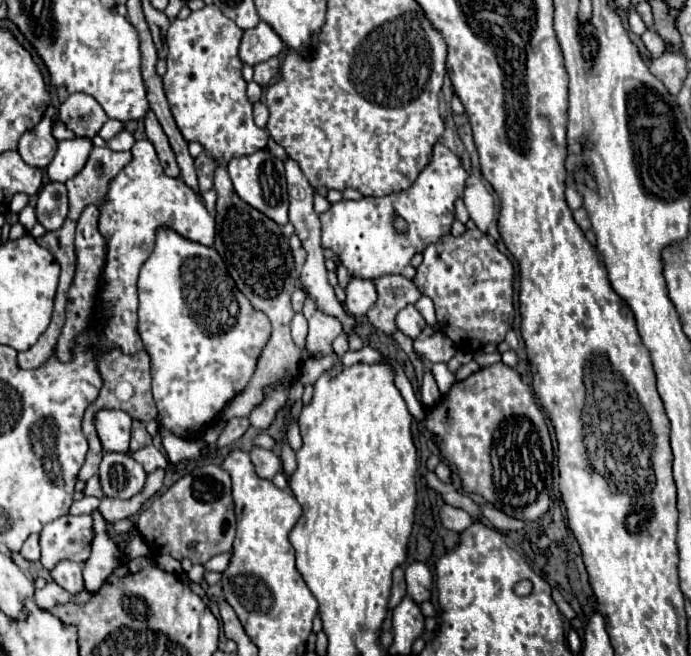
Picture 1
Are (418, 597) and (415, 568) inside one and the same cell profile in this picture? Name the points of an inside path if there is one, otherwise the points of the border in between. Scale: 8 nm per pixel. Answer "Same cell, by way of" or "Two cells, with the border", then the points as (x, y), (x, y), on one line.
Same cell, by way of (414, 589)

